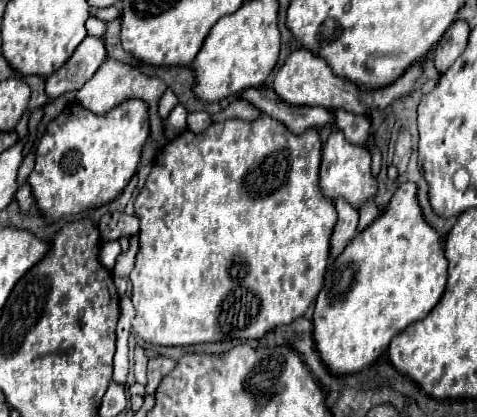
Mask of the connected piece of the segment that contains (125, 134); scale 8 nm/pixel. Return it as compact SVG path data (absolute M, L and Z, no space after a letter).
M125 100L107 114L93 114L79 102L49 122L37 148L29 184L39 212L47 222L111 202L123 192L139 166L141 148L149 138L149 112L141 100Z

